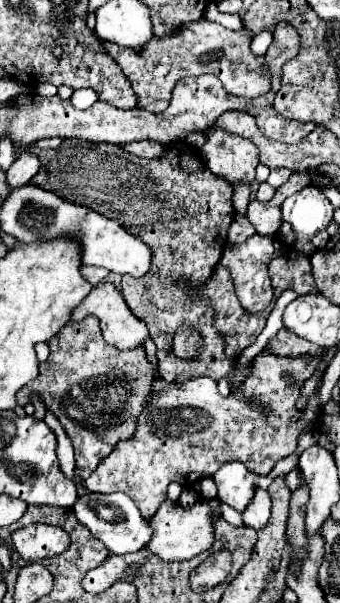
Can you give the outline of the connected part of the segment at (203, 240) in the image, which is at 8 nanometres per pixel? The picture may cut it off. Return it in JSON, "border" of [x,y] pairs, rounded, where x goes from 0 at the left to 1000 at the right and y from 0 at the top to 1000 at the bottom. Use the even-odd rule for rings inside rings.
{"border":[[[197,231],[179,234],[168,247],[109,247],[103,240],[85,244],[97,254],[115,257],[121,277],[115,287],[91,297],[91,303],[168,320],[185,330],[209,330],[226,340],[250,340],[297,357],[315,357],[321,363],[350,367],[385,390],[397,390],[415,400],[432,400],[432,406],[450,416],[444,446],[426,453],[426,459],[385,459],[362,456],[356,486],[368,493],[368,502],[391,516],[397,526],[432,536],[438,556],[462,572],[462,619],[474,629],[515,635],[515,632],[556,632],[574,625],[621,625],[644,629],[662,619],[685,612],[685,599],[668,599],[656,592],[656,562],[644,559],[638,546],[626,542],[626,512],[609,512],[591,499],[556,496],[544,483],[509,476],[515,463],[538,459],[562,469],[609,466],[609,459],[626,453],[632,439],[644,436],[668,380],[685,367],[685,343],[679,343],[679,303],[644,290],[632,290],[621,280],[609,280],[603,267],[591,264],[585,250],[562,240],[521,234],[491,240],[491,254],[468,264],[426,264],[409,257],[385,257],[356,240],[326,237],[268,237],[244,231]],[[532,539],[556,539],[579,546],[597,556],[597,579],[585,582],[585,592],[574,595],[532,595],[509,585],[509,559],[515,549]]]}

